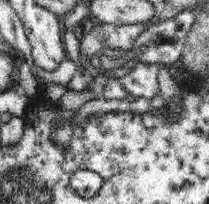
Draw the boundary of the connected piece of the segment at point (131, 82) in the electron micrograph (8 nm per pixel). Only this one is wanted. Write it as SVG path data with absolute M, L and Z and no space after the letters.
M137 62L134 70L120 79L122 87L134 97L143 97L150 101L156 95L160 95L157 76L161 68L160 64Z

